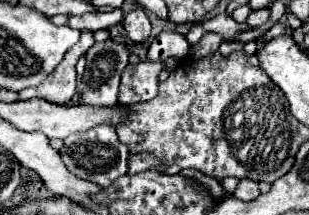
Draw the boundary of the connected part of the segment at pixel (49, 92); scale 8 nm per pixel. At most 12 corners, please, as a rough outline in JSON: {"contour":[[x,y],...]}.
{"contour":[[93,32],[67,52],[63,64],[29,96],[59,106],[75,96],[75,64],[91,44]]}

